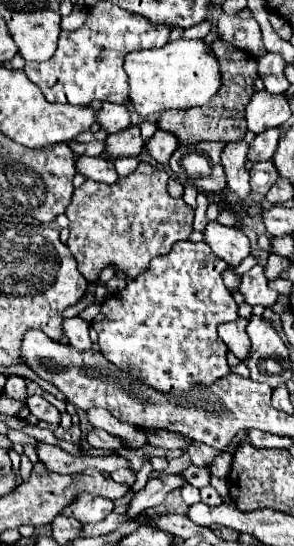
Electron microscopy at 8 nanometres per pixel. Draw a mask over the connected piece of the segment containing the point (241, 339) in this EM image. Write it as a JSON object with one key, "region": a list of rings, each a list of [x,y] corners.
{"region":[[[238,317],[236,321],[232,323],[224,323],[218,327],[218,335],[220,339],[228,345],[228,349],[240,359],[244,361],[246,355],[250,353],[250,339],[248,339],[248,333],[246,333],[246,325],[248,321]]]}

